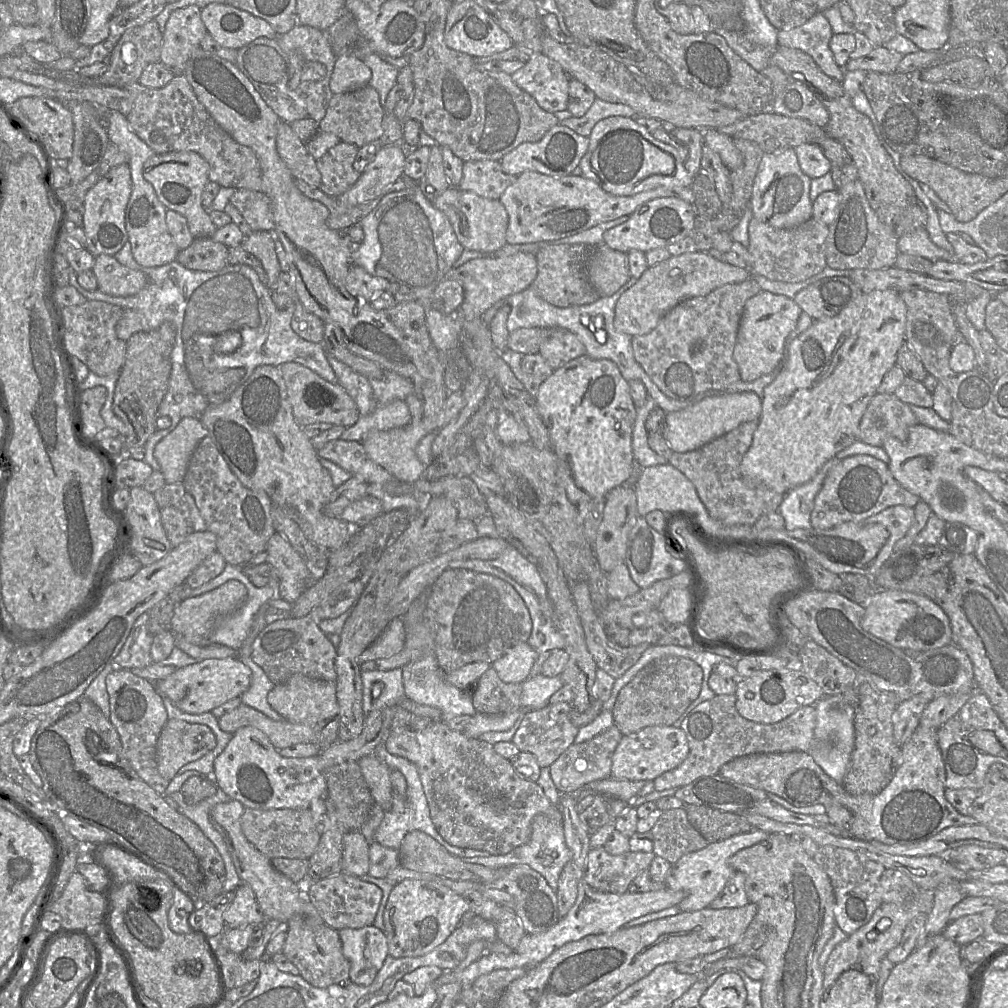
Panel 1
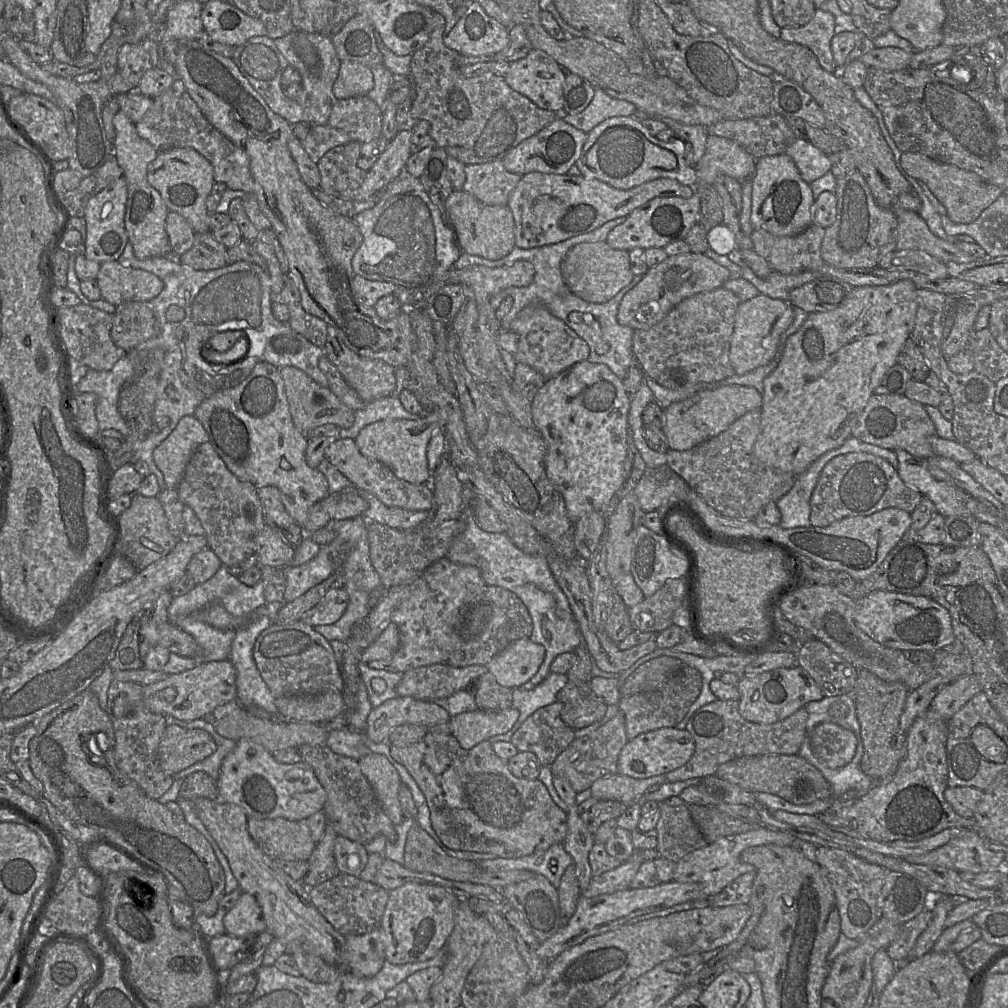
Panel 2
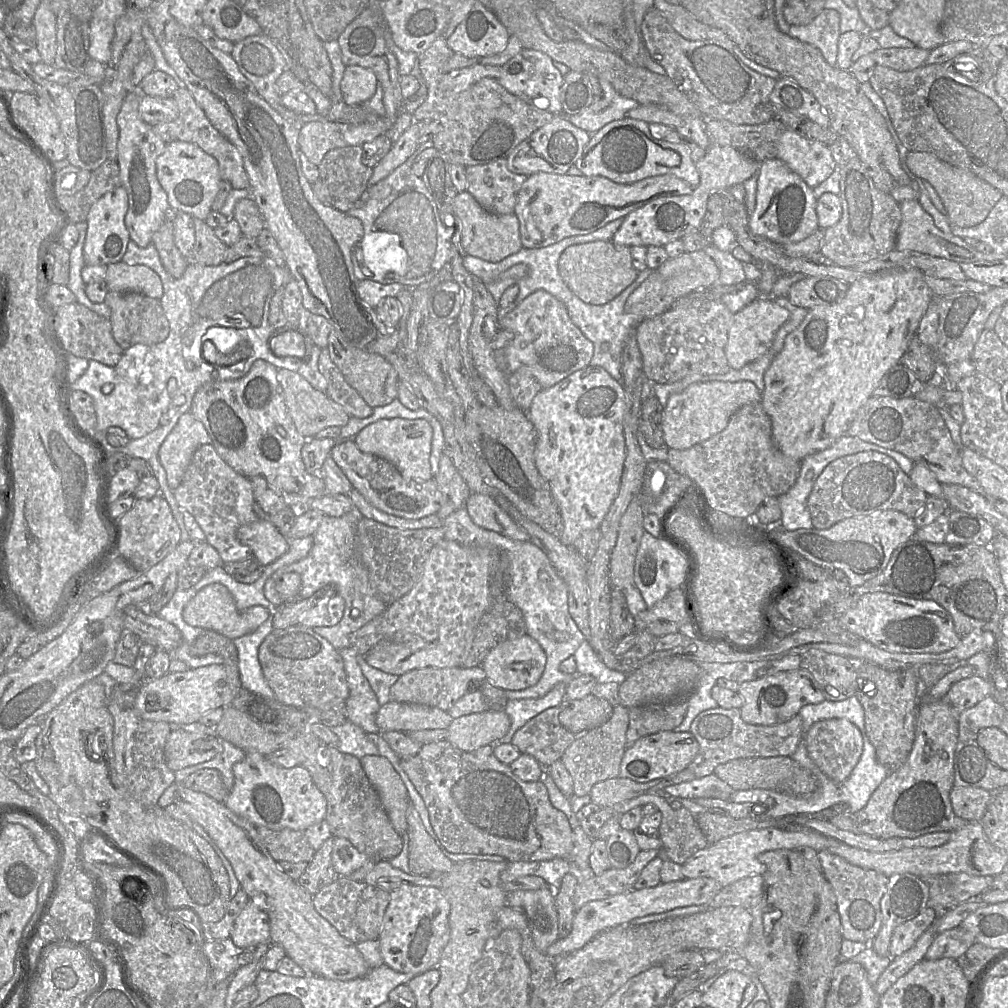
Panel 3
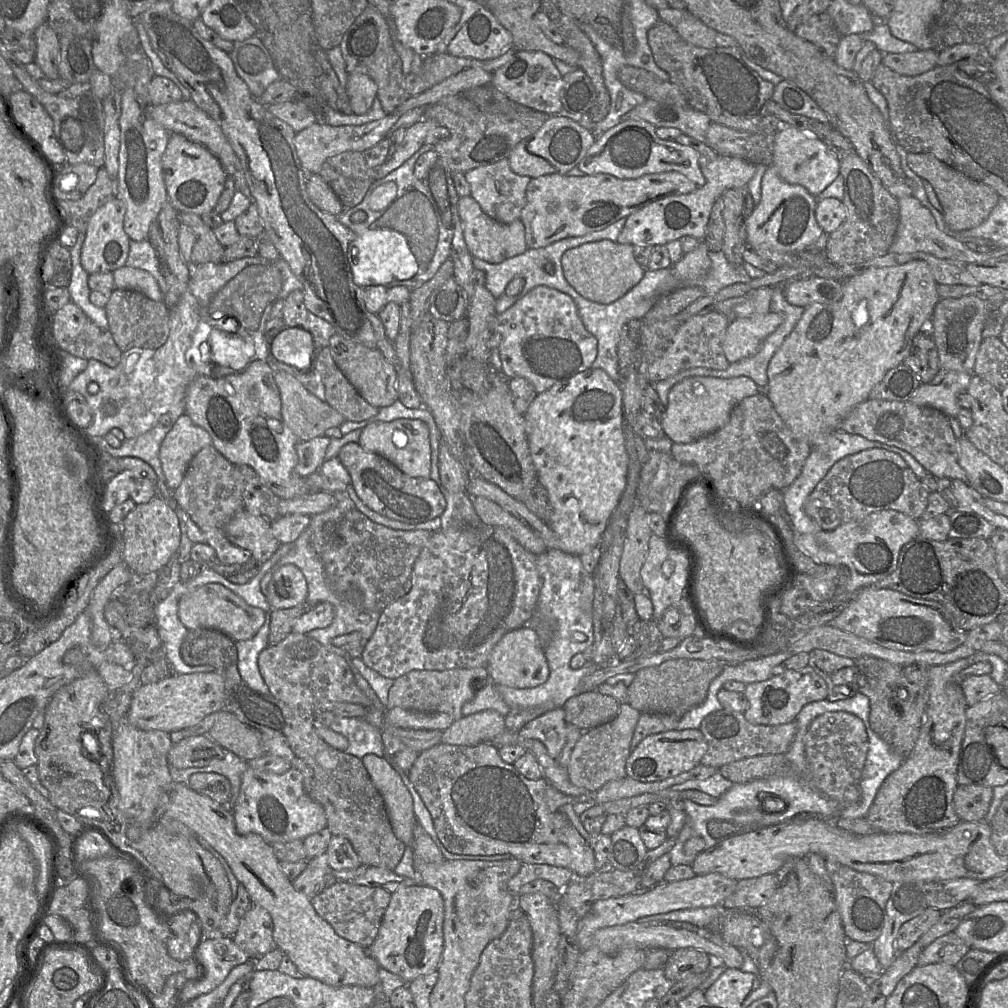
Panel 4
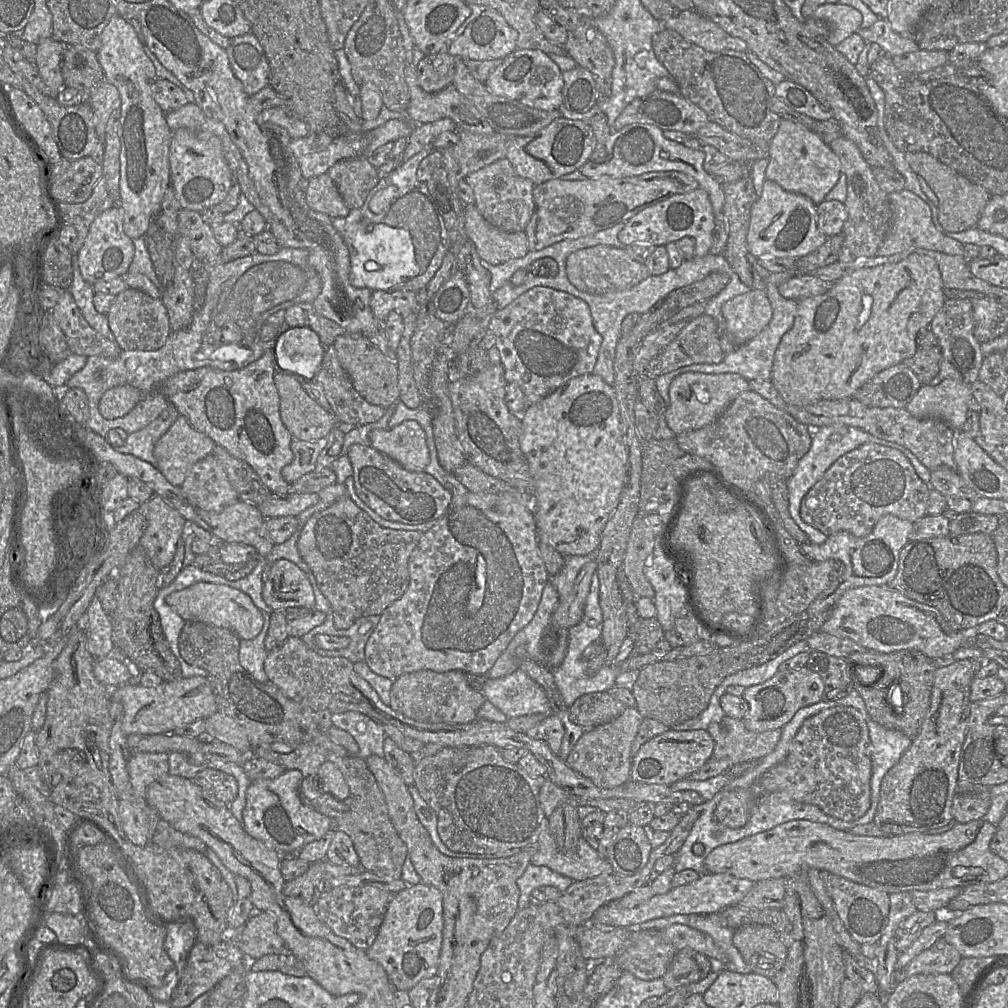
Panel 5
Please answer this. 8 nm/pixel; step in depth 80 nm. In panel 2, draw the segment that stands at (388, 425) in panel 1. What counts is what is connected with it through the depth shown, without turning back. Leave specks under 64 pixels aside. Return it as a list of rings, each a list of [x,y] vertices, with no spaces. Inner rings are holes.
[[[388,396],[366,403],[365,407],[355,411],[355,421],[349,428],[342,428],[339,437],[355,440],[359,432],[367,425],[388,419],[417,420],[425,415],[408,412],[400,401],[399,396]]]

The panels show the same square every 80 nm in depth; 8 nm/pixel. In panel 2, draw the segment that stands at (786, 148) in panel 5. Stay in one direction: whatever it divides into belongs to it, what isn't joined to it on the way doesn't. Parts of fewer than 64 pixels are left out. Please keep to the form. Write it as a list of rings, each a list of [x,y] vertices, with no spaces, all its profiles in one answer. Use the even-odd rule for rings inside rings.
[[[795,138],[785,153],[791,157],[801,178],[808,184],[831,170],[828,155],[803,138]]]

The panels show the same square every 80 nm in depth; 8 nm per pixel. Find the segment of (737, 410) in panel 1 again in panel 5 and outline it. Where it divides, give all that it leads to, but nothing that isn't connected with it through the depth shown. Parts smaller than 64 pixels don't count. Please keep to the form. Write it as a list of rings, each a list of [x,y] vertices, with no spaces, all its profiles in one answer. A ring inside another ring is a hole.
[[[683,373],[669,387],[670,406],[665,411],[666,423],[677,436],[701,429],[714,423],[740,394],[749,390],[749,381],[739,374]]]

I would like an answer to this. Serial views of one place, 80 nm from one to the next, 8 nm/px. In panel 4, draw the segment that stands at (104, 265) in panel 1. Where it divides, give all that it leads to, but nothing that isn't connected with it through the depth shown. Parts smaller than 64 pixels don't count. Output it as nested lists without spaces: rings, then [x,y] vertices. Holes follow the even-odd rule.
[[[127,265],[113,271],[116,289],[136,290],[154,301],[163,301],[164,295],[157,280],[144,269]]]

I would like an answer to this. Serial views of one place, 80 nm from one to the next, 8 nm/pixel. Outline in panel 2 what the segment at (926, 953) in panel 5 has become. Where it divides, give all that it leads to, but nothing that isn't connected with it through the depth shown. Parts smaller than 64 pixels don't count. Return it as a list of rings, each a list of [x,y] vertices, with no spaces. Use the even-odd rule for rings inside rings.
[[[967,919],[945,928],[933,945],[937,953],[953,952],[958,954],[981,938],[981,931],[972,919]]]

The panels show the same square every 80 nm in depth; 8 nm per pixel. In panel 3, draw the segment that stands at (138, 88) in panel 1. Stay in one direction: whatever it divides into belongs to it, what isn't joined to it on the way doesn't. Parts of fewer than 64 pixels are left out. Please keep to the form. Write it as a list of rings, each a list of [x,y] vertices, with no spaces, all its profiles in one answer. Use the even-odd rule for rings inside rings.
[[[186,86],[183,88],[179,87],[172,98],[175,100],[179,109],[178,117],[170,122],[161,122],[151,125],[153,131],[167,144],[176,140],[197,144],[206,153],[212,155],[218,161],[220,175],[223,180],[229,181],[235,189],[249,189],[249,177],[244,168],[243,158],[238,148],[212,125],[189,89]]]

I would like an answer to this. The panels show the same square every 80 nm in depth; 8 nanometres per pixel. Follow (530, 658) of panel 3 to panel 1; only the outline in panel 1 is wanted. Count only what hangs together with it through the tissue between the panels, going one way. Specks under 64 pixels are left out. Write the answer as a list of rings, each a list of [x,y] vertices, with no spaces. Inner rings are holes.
[[[522,642],[512,647],[501,658],[491,664],[499,678],[506,683],[523,683],[537,659],[537,652]]]

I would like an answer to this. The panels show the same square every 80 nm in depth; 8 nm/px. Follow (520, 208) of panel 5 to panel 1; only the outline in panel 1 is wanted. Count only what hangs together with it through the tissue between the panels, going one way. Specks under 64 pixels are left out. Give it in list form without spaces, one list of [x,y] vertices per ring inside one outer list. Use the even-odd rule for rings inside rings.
[[[478,160],[464,162],[463,178],[458,186],[460,190],[499,200],[503,192],[517,179],[502,170],[498,160]]]

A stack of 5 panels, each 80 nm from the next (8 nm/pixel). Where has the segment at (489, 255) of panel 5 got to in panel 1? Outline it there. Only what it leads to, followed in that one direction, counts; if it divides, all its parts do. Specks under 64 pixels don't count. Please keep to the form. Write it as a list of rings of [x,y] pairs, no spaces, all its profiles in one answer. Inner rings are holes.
[[[450,186],[431,203],[448,217],[464,249],[495,252],[507,244],[508,213],[499,200],[484,198],[474,192]]]

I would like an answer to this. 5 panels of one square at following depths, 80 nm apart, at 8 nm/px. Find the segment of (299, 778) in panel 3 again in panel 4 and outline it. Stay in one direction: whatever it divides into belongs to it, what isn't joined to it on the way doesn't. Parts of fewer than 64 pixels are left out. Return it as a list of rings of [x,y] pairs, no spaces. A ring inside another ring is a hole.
[[[248,767],[232,813],[239,834],[256,833],[269,844],[303,840],[327,827],[323,806],[308,796],[302,773],[293,767],[282,774]]]

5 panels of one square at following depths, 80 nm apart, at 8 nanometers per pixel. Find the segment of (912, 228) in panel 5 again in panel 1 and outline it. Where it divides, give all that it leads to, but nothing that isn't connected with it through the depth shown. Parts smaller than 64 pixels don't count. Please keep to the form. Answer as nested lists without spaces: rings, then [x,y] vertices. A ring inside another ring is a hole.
[[[918,228],[898,238],[899,253],[916,255],[932,262],[953,261],[954,254],[936,246],[930,239],[926,228]]]

